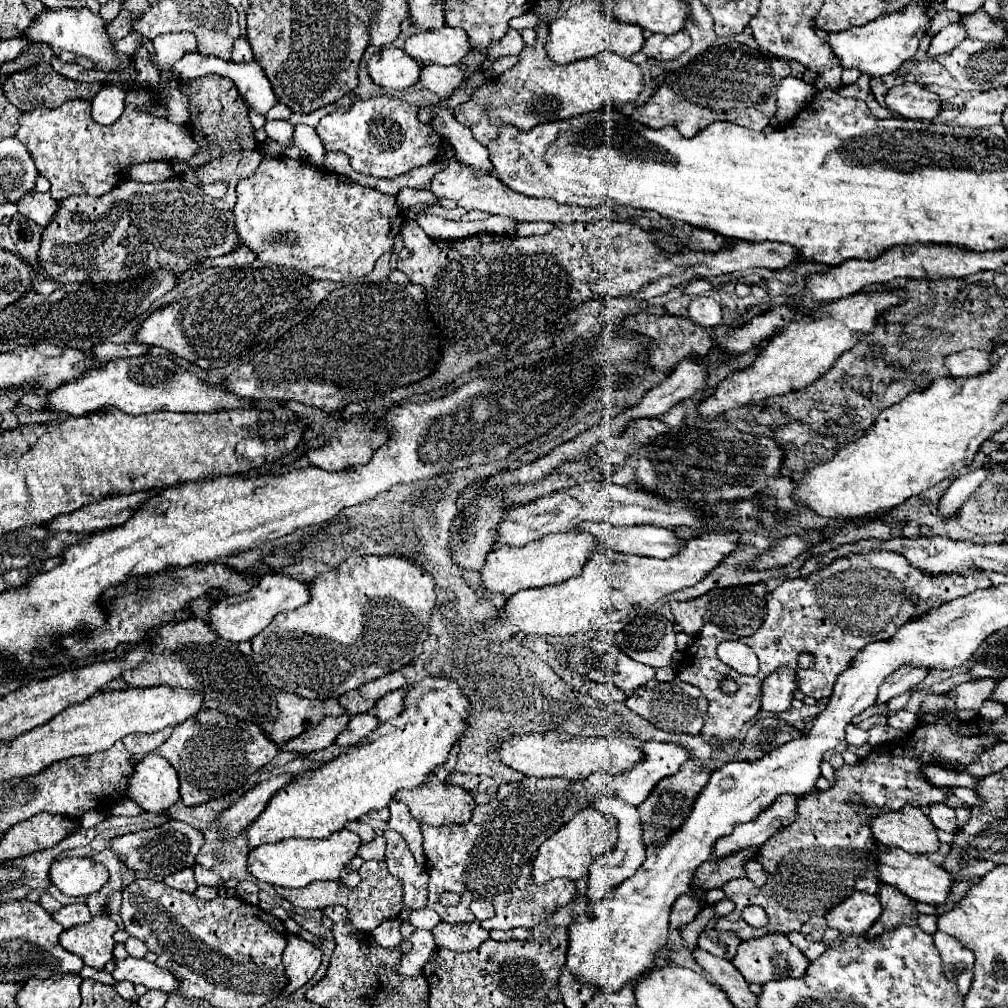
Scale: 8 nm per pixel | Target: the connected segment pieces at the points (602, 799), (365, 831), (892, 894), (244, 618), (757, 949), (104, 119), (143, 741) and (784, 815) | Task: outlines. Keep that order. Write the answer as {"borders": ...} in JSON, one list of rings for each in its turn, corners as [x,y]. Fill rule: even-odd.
{"borders":[[[[596,796],[592,802],[590,808],[596,808],[606,812],[606,814],[614,814],[620,822],[620,828],[618,828],[618,844],[612,852],[596,858],[590,866],[590,876],[588,876],[588,894],[586,894],[586,902],[596,902],[596,900],[602,900],[612,888],[616,888],[618,884],[622,884],[626,878],[634,876],[634,872],[642,866],[644,858],[646,858],[646,846],[644,846],[644,840],[642,840],[642,818],[638,814],[638,810],[616,798],[616,796]]],[[[352,822],[352,824],[346,824],[346,828],[356,832],[362,838],[362,842],[370,842],[370,840],[376,838],[376,832],[368,824],[364,824],[364,822]]],[[[884,884],[880,888],[878,898],[880,898],[884,910],[882,910],[880,918],[872,924],[872,928],[866,932],[866,938],[876,938],[882,932],[886,932],[886,930],[890,930],[894,926],[900,926],[900,924],[906,924],[906,926],[916,924],[916,918],[918,918],[916,902],[910,900],[908,896],[904,896],[900,890]],[[908,910],[910,910],[910,918],[908,918]]],[[[266,574],[260,578],[256,588],[242,592],[242,594],[228,596],[212,604],[212,608],[208,610],[208,624],[220,638],[228,642],[242,642],[242,640],[250,640],[256,634],[260,634],[272,622],[276,614],[286,612],[286,610],[296,610],[308,600],[310,600],[310,594],[308,594],[306,582],[298,582],[282,574]]],[[[768,934],[756,940],[744,940],[744,944],[740,944],[738,954],[732,958],[732,964],[740,970],[748,984],[764,986],[770,980],[804,976],[810,960],[794,944],[790,944],[790,940],[784,934]]],[[[110,84],[102,88],[90,102],[92,118],[100,124],[112,124],[116,118],[120,118],[124,110],[124,98],[126,98],[126,92],[118,84]]],[[[164,728],[158,732],[150,732],[150,734],[132,734],[126,736],[122,742],[126,746],[126,750],[130,754],[150,754],[152,750],[156,750],[160,744],[164,744],[164,740],[172,734],[172,728]]],[[[782,794],[778,796],[770,808],[758,814],[756,820],[748,824],[738,824],[732,834],[720,838],[716,842],[716,856],[724,858],[732,852],[738,852],[742,848],[760,848],[770,836],[780,832],[782,828],[790,826],[796,818],[796,804],[802,796],[794,794]]]]}

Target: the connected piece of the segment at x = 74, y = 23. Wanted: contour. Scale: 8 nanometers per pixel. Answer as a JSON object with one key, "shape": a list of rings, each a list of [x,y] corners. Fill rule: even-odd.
{"shape":[[[46,8],[32,20],[32,24],[26,28],[26,38],[30,42],[44,42],[52,50],[70,50],[74,54],[88,56],[96,62],[96,68],[108,68],[114,70],[118,66],[128,66],[132,60],[126,56],[116,56],[112,52],[112,42],[106,34],[106,24],[100,20],[98,14],[90,12],[88,8]]]}

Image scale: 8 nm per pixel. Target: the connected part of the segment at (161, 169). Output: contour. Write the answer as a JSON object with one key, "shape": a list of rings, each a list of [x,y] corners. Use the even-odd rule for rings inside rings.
{"shape":[[[146,162],[136,164],[134,168],[128,168],[126,178],[132,178],[136,182],[160,182],[174,178],[170,162]]]}

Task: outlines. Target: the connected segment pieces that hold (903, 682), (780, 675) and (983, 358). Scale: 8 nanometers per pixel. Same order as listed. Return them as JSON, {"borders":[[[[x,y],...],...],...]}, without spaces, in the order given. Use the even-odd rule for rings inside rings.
{"borders":[[[[910,664],[902,666],[892,676],[888,676],[888,680],[884,680],[884,684],[880,686],[880,692],[878,692],[878,702],[884,704],[884,702],[892,700],[894,696],[900,696],[900,694],[912,690],[926,678],[926,674],[928,674],[928,668],[916,668]]],[[[778,668],[764,680],[762,692],[762,710],[770,714],[780,714],[790,708],[798,684],[796,684],[796,670],[792,668]]],[[[968,350],[968,352],[958,352],[948,356],[946,366],[950,368],[950,374],[954,378],[968,378],[968,376],[978,376],[990,370],[990,356],[984,350]]]]}

